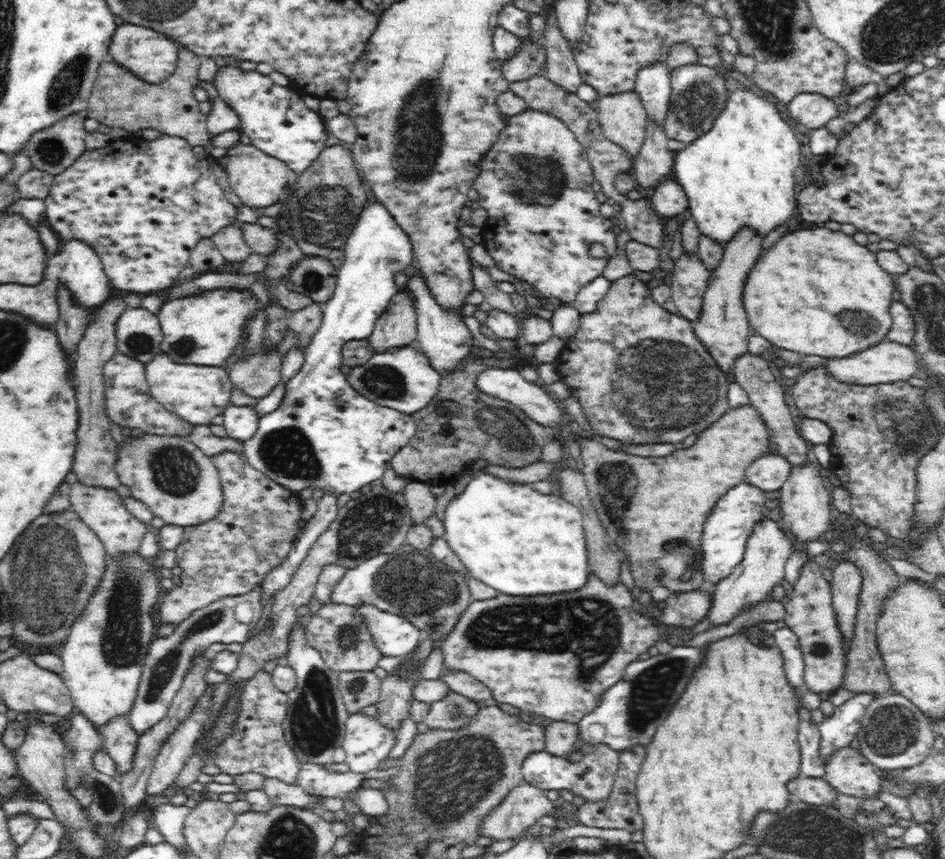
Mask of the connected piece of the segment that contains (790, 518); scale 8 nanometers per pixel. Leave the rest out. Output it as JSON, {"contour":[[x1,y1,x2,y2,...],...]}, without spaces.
{"contour":[[805,464,794,466,788,480,780,489,777,501,777,508,781,514,779,520,789,533,788,540,791,542,792,553,806,552,806,544,822,538,830,526,830,494,820,482,816,466,805,466]]}

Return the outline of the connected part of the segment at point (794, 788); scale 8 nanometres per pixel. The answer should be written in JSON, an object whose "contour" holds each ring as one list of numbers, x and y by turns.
{"contour":[[799,776,788,784,794,799,816,806,835,806,838,790,823,778]]}

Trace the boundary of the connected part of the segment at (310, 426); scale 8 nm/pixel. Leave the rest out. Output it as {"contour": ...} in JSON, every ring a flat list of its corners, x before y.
{"contour":[[376,199,366,202,356,220,356,228,348,234,344,245,344,261,337,269,337,283,332,299,322,304,323,318,312,336,312,342,304,350,305,360,300,372,289,379,283,400,278,410,260,417,255,436,244,441,244,454,247,461,270,480,287,487,288,490,320,490,322,494,357,495,367,489,373,480,382,478,384,470,391,468,392,459,397,452,406,447,414,437,417,426,412,415,378,406,356,392,338,370,343,364,340,349,348,341,368,339,380,313,388,308,392,296,403,288,396,284,396,274,405,272,414,265,413,246,404,230,397,225,395,218,386,206]]}

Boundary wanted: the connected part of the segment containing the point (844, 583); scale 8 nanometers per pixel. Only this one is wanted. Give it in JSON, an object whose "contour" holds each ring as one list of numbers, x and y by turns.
{"contour":[[839,562,832,569,832,579,829,581,832,589,832,605,836,611,838,627,844,633,846,649,850,640,854,638,853,630,862,580,860,567,856,563]]}

